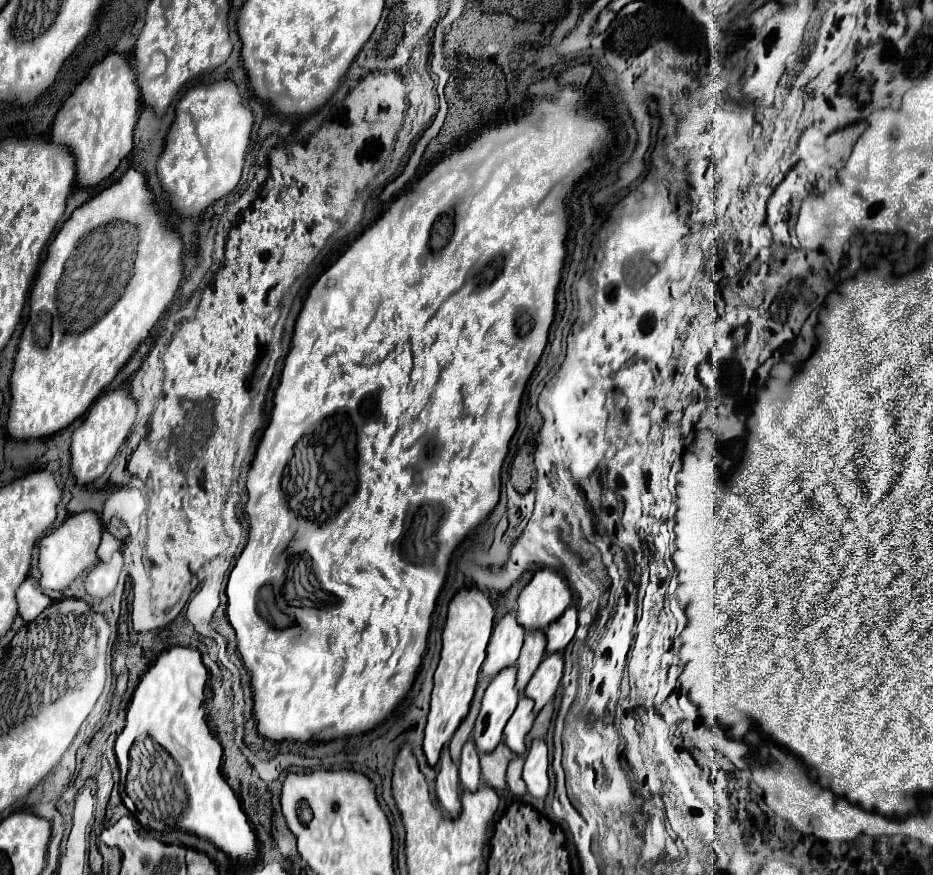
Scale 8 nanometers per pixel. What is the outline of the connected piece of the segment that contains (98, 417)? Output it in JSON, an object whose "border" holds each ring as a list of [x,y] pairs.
{"border":[[[114,389],[96,399],[90,407],[84,423],[72,435],[72,475],[80,485],[94,483],[110,465],[122,443],[126,441],[132,423],[136,419],[136,401],[126,389]]]}

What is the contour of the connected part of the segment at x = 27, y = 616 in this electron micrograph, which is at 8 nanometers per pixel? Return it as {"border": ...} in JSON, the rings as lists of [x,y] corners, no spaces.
{"border":[[[28,577],[16,591],[16,599],[18,599],[18,613],[22,615],[22,619],[26,623],[34,621],[52,601],[48,595],[42,593],[42,589],[38,587],[38,583]]]}

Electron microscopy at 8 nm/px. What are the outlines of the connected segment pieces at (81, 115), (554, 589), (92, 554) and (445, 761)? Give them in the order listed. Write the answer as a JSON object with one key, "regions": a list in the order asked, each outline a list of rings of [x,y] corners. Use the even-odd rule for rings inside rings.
{"regions":[[[[106,55],[96,63],[88,77],[66,99],[54,117],[52,141],[66,145],[76,157],[76,179],[80,185],[98,185],[116,171],[120,161],[134,147],[134,125],[138,121],[140,95],[134,63],[124,55]]],[[[550,567],[540,569],[518,597],[518,623],[524,629],[544,631],[566,611],[570,601],[572,593],[566,579]]],[[[94,511],[68,515],[68,519],[54,531],[46,533],[38,545],[38,569],[42,573],[40,585],[44,589],[66,589],[78,575],[98,563],[96,549],[102,539],[102,521]]],[[[444,747],[442,751],[442,759],[438,765],[438,777],[436,777],[436,793],[440,799],[440,805],[452,815],[458,817],[462,811],[462,803],[460,803],[460,777],[458,777],[458,765],[450,759],[448,747]]]]}

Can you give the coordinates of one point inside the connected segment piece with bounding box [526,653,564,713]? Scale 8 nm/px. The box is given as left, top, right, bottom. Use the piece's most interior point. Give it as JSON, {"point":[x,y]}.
{"point":[542,687]}

